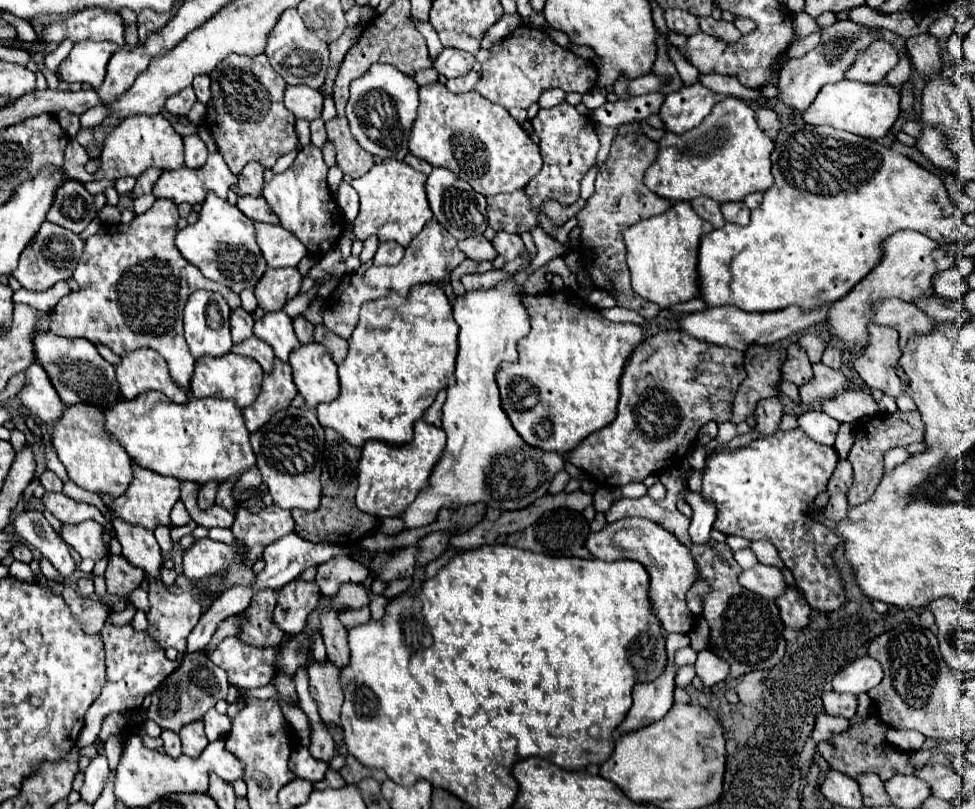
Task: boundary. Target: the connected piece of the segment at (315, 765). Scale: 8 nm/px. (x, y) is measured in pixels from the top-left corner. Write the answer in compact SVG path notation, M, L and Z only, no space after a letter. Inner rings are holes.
M295 747L291 757L289 757L289 769L299 777L299 779L307 779L311 783L321 781L325 771L327 771L327 763L325 761L317 761L311 757L311 753L307 751L307 747Z

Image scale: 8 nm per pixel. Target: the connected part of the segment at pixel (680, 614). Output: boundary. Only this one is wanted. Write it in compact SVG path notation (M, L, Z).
M629 517L609 523L597 533L591 533L585 545L591 551L591 555L597 559L605 559L605 561L637 559L651 575L653 613L661 619L663 629L667 633L689 633L693 629L695 617L687 609L685 593L697 581L697 563L691 551L683 543L679 543L669 531L665 531L663 527L659 527L649 519Z

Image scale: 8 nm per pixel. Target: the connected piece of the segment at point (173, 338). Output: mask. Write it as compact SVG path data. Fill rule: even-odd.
M157 199L147 213L137 215L129 225L101 225L99 233L85 241L83 255L73 271L73 279L83 289L65 295L57 303L51 311L49 331L67 339L83 337L101 343L115 355L141 347L155 349L167 359L171 377L181 387L189 387L195 359L183 337L181 315L185 301L197 289L219 291L233 311L239 307L239 295L201 277L201 271L177 253L177 245L173 245L177 219L177 205L169 199Z

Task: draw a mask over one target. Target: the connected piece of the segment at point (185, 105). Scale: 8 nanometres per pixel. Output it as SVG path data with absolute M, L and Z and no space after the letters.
M185 87L183 91L179 91L177 95L169 97L167 103L165 103L165 109L171 113L171 115L177 115L177 117L187 117L187 113L191 111L193 103L195 103L195 93L193 93L193 87Z

